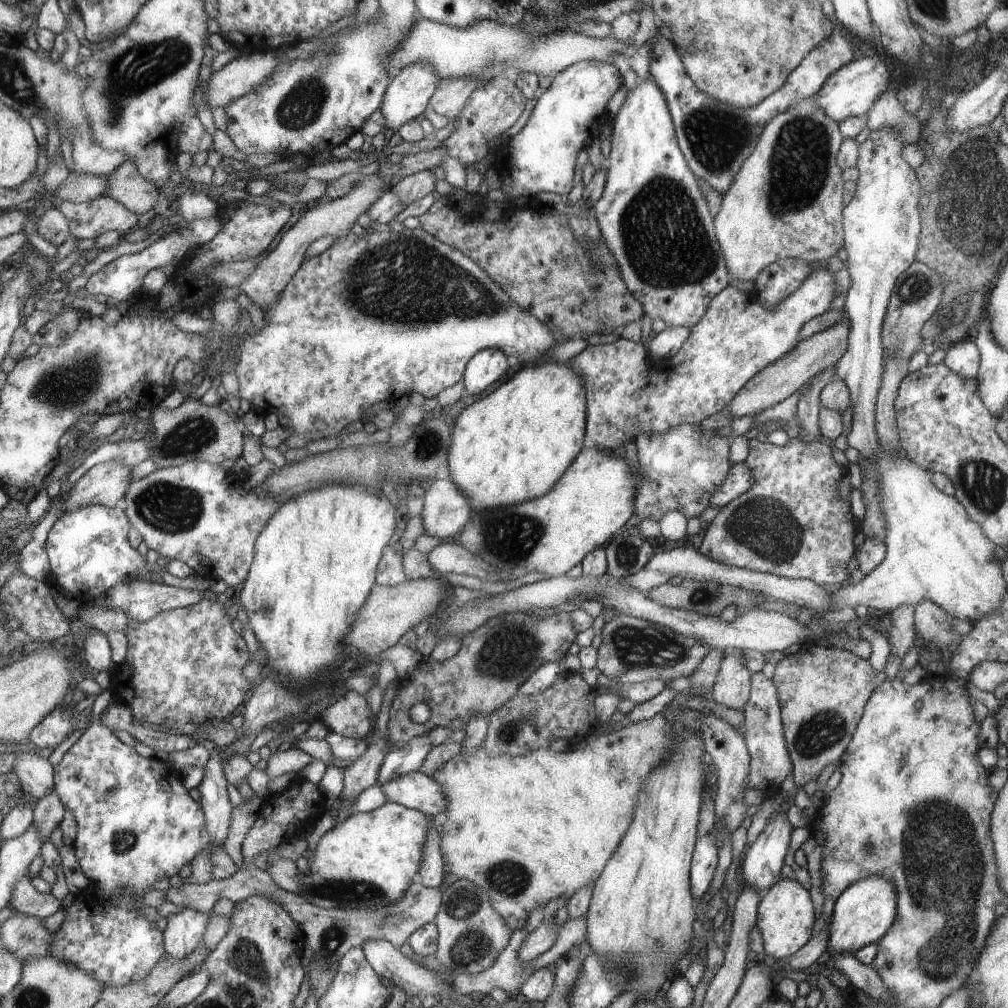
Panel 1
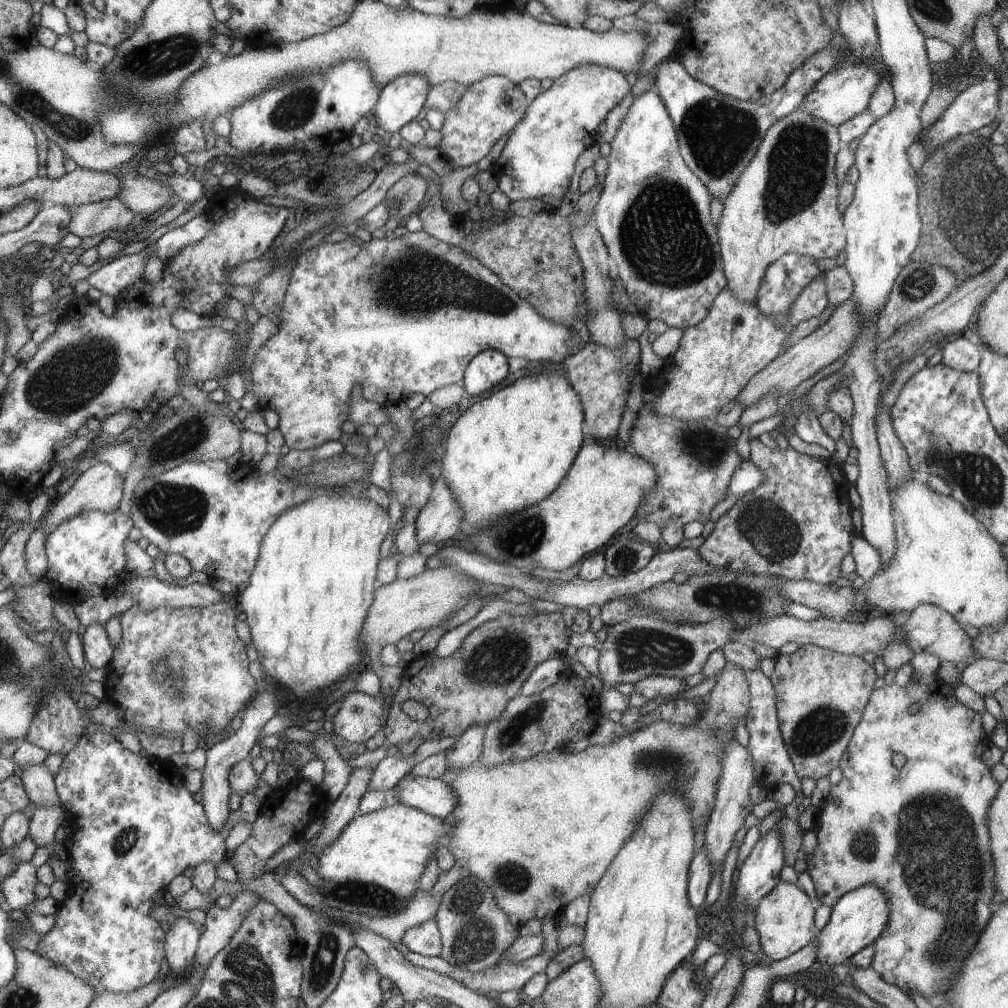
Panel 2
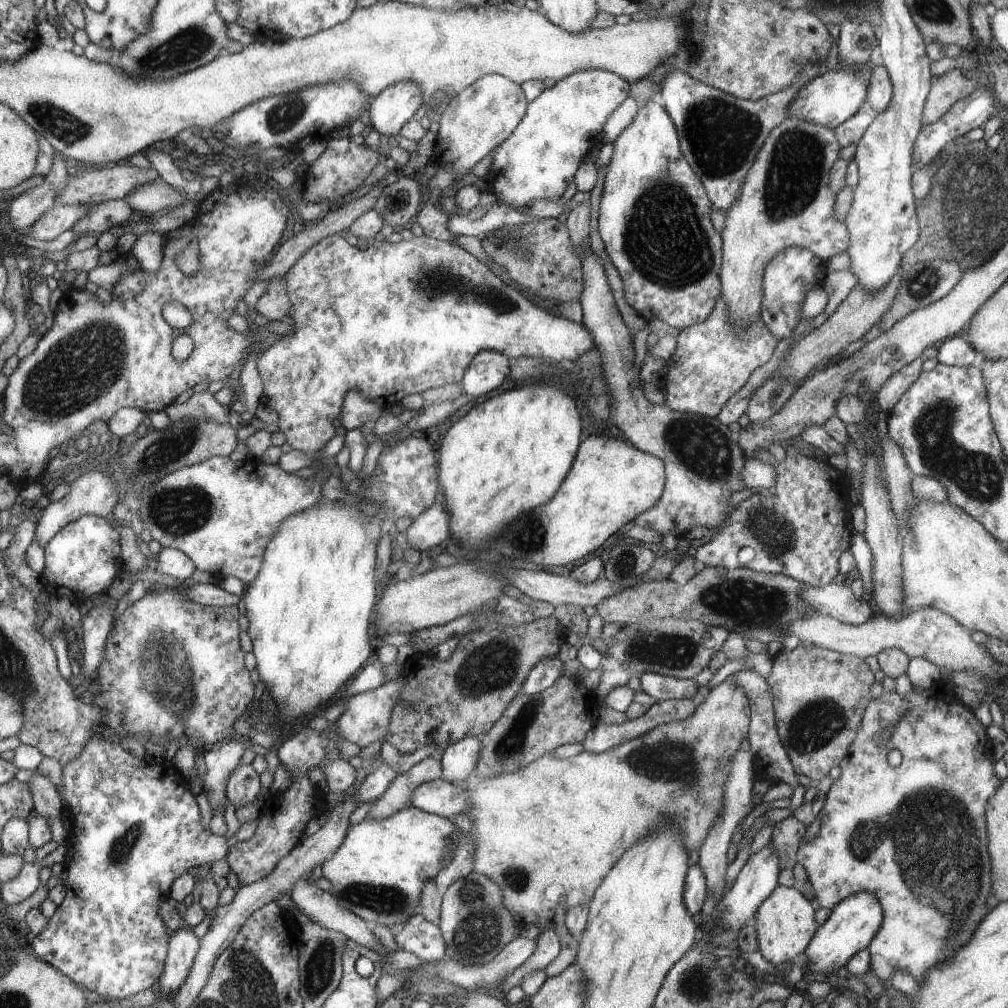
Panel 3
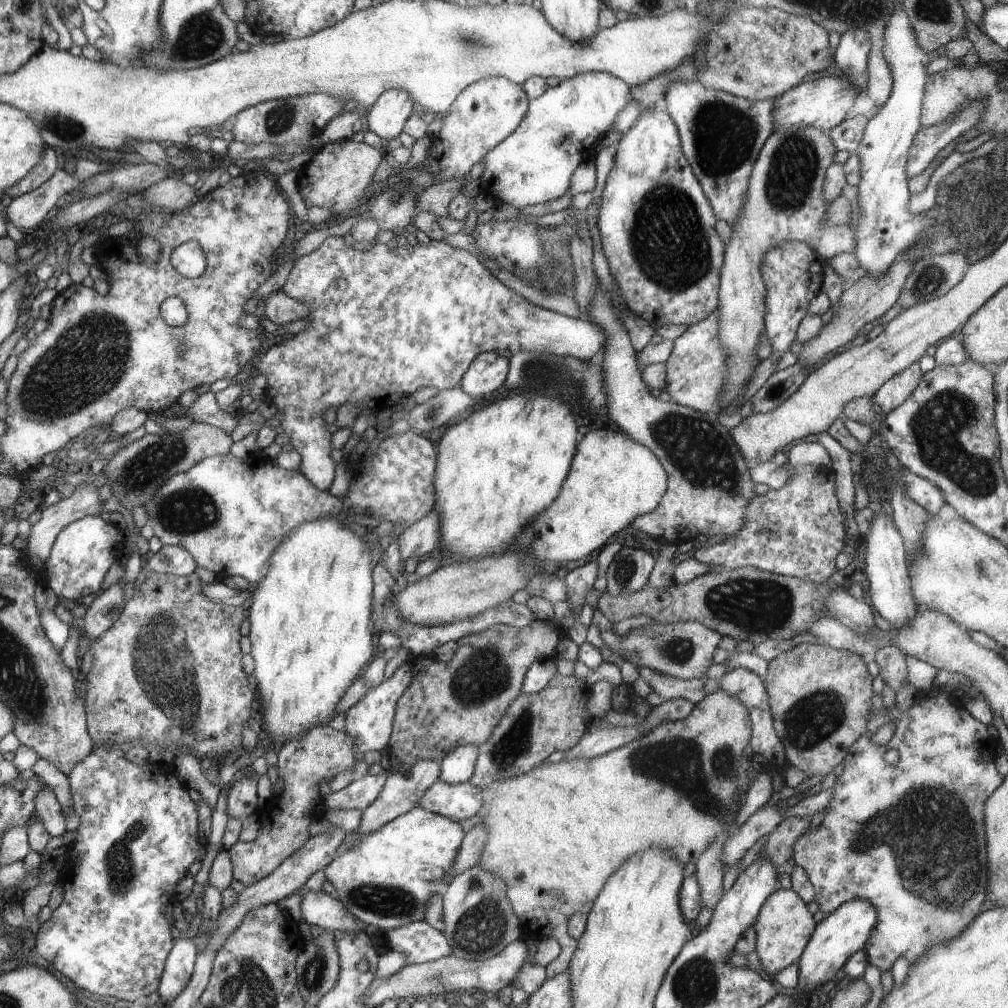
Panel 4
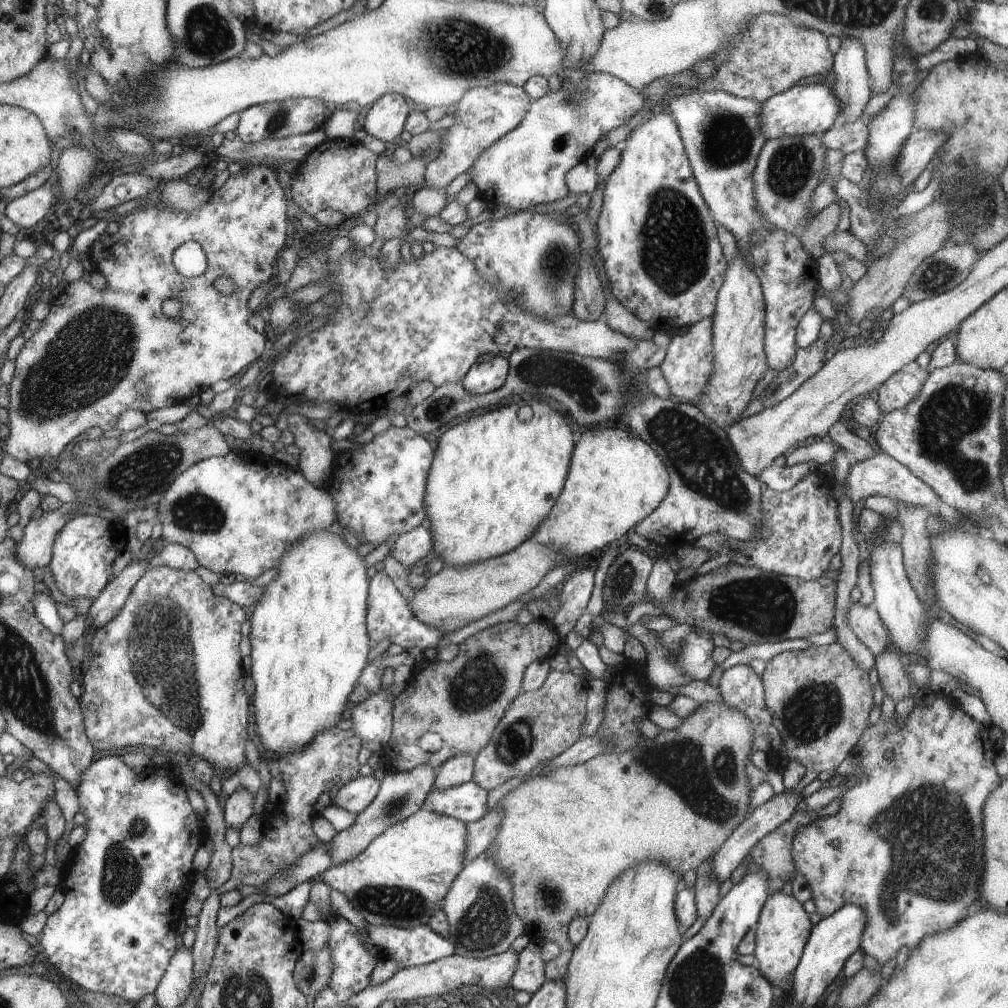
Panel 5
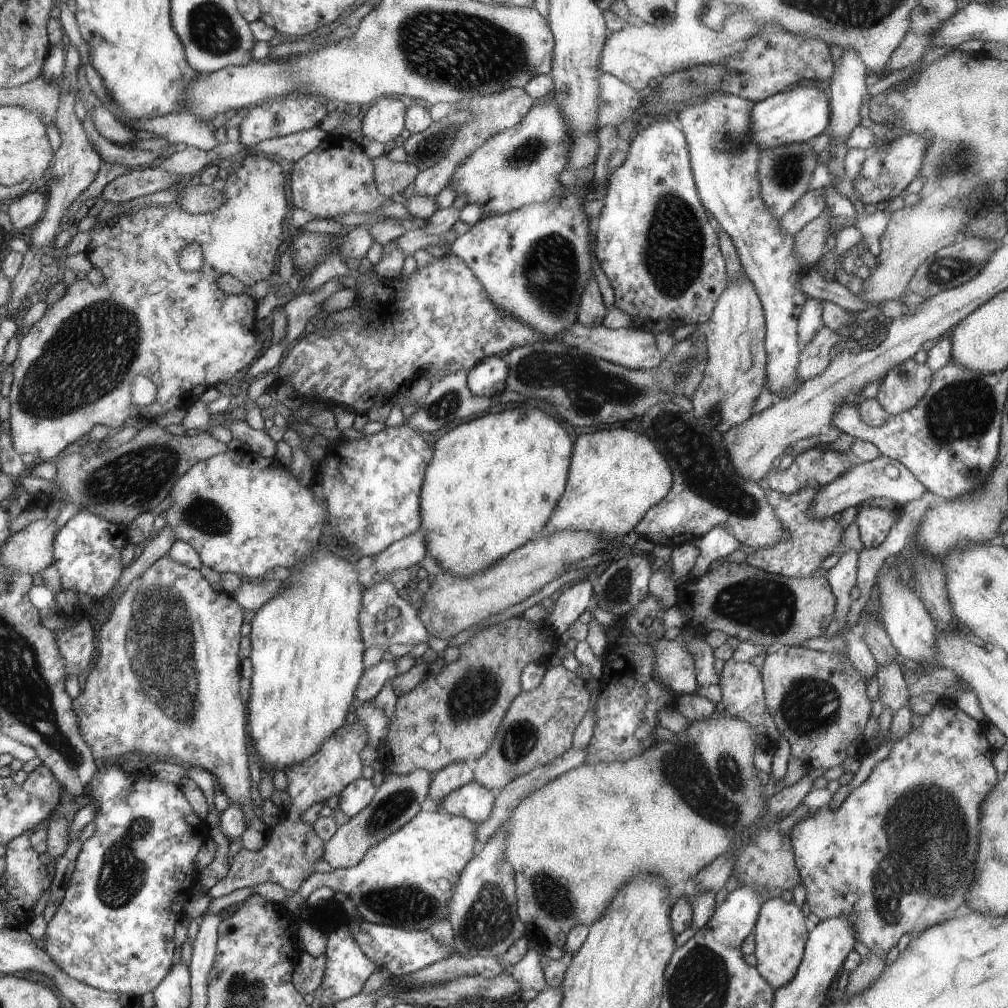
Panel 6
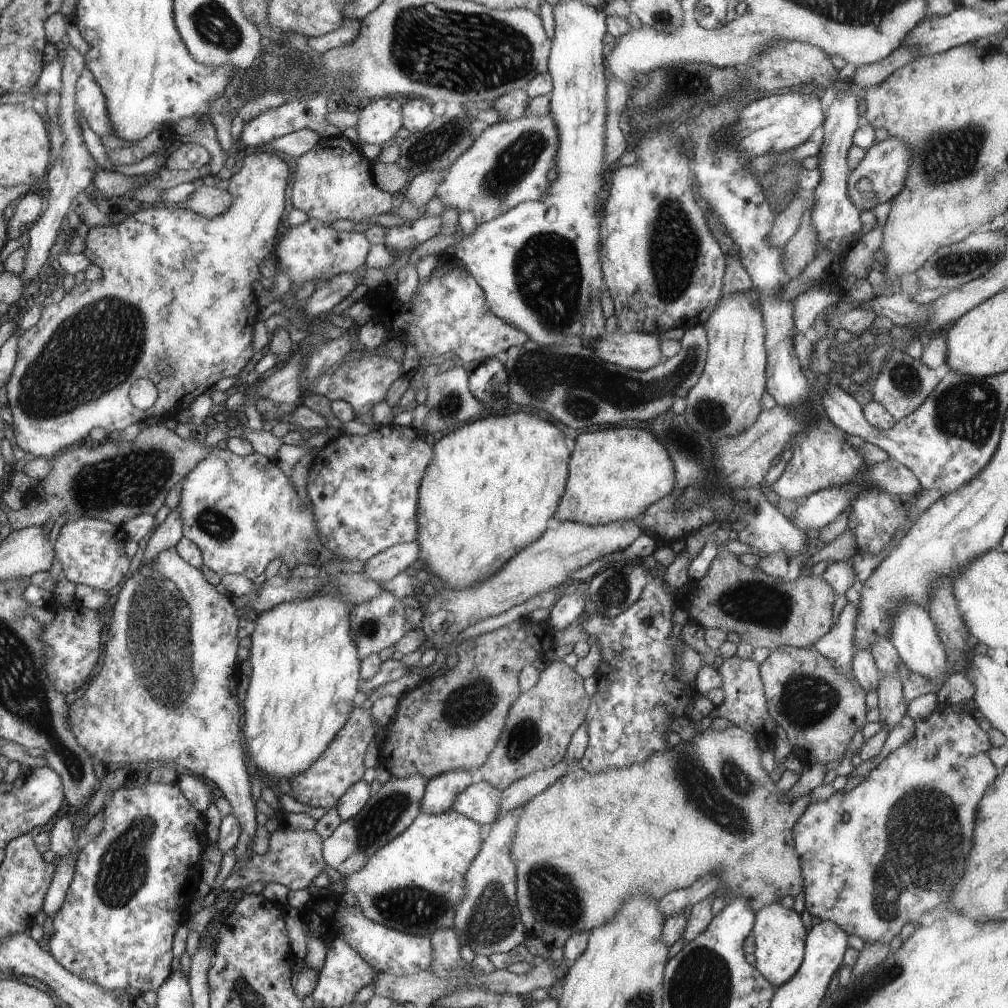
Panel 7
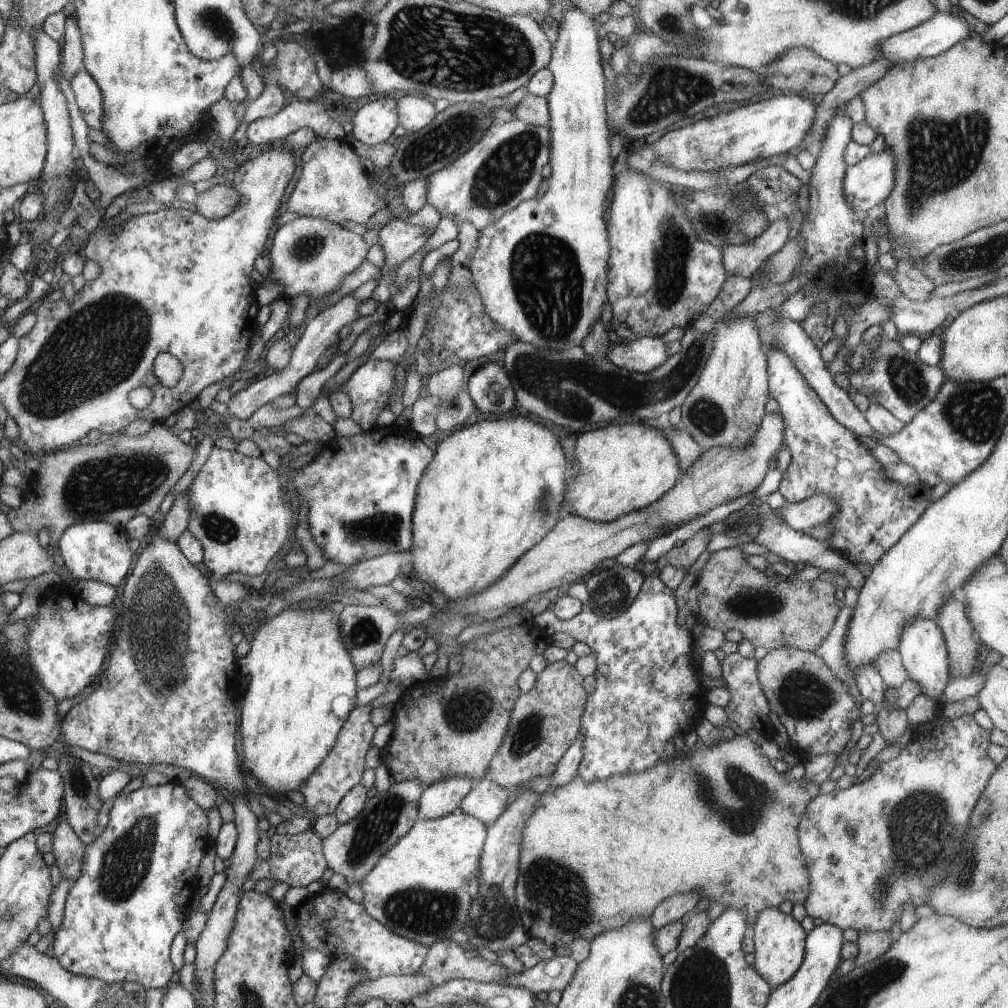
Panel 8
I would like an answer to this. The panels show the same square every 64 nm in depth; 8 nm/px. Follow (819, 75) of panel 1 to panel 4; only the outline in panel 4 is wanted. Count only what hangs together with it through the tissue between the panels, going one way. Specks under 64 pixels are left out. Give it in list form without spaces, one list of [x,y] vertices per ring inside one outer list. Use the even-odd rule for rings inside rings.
[[[676,81],[664,95],[666,110],[680,130],[681,147],[718,221],[733,225],[747,201],[749,178],[761,148],[774,132],[776,99],[751,101],[707,89],[700,82]]]

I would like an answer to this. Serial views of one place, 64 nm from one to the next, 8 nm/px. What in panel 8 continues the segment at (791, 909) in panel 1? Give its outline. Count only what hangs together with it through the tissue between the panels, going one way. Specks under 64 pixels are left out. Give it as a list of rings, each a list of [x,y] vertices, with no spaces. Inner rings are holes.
[[[770,908],[758,915],[753,928],[754,964],[758,974],[765,977],[772,989],[788,982],[800,970],[805,960],[804,938],[806,932],[792,918],[792,915],[782,913],[779,908]]]

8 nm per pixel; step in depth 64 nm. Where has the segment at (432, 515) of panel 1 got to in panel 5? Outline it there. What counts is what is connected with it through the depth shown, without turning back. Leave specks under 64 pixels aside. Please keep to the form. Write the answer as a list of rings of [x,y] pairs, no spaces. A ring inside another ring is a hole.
[[[429,522],[419,524],[413,531],[400,535],[391,547],[390,554],[409,570],[413,564],[419,565],[422,558],[433,550],[432,533]]]

